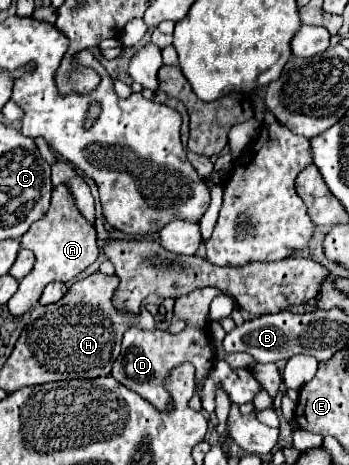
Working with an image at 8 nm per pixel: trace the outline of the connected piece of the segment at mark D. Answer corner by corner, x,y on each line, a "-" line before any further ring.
208,287
208,289
196,289
188,295
178,297
176,305
174,305
174,315
186,319
188,327
184,331
176,333
176,335
170,335
168,331
162,331
162,329
146,331
146,329
130,327
124,333
122,351
120,351
118,359
114,361
114,367
112,367
110,375
118,383
122,383
124,387
136,391
140,397
150,401
160,411
166,411
166,405
172,401
172,397
168,395
168,391
164,387
166,373
172,367
176,367
184,361
190,361
196,369
196,377
204,377
208,373
208,369
212,367
214,359
216,359
214,351
210,351
210,347
208,347
208,321
206,321
208,307
210,307
210,303
216,295
220,295
220,291

